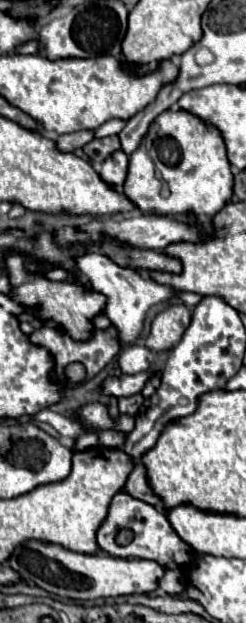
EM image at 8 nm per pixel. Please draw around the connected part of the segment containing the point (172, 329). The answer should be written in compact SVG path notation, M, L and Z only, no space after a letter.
M172 304L166 310L158 312L158 316L152 320L150 336L146 338L146 346L154 352L172 348L176 344L184 330L190 324L190 312L184 304Z

